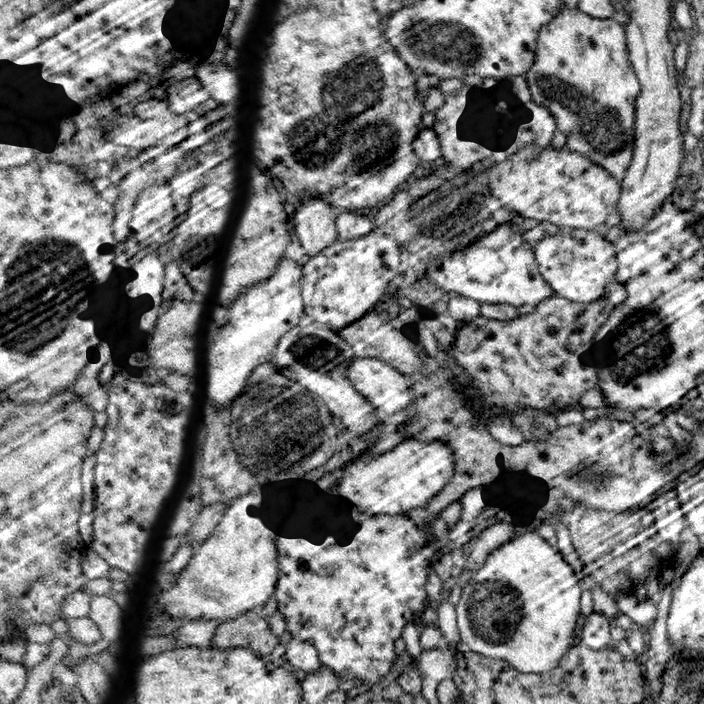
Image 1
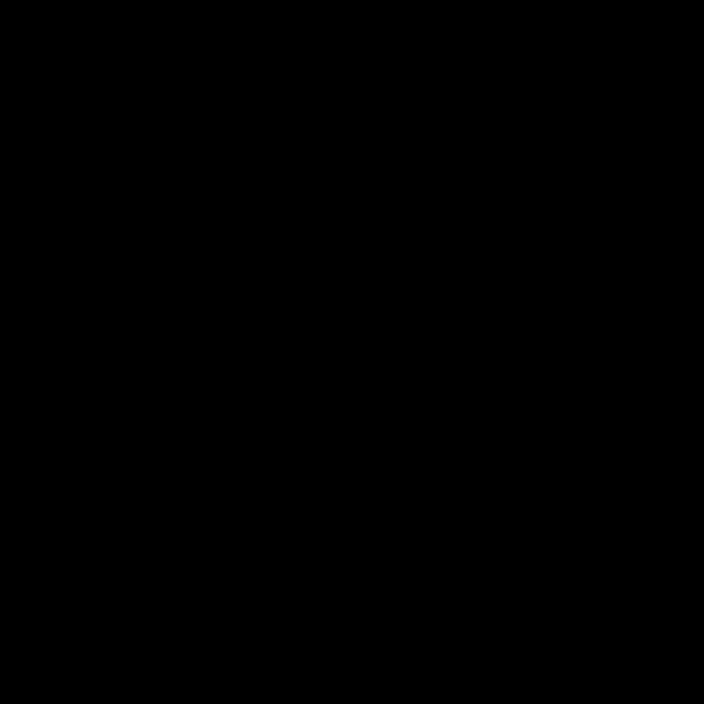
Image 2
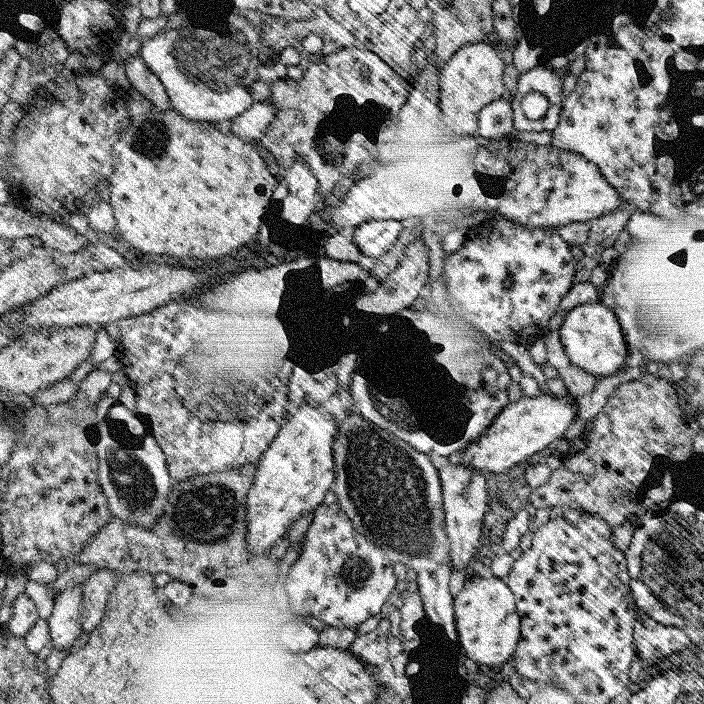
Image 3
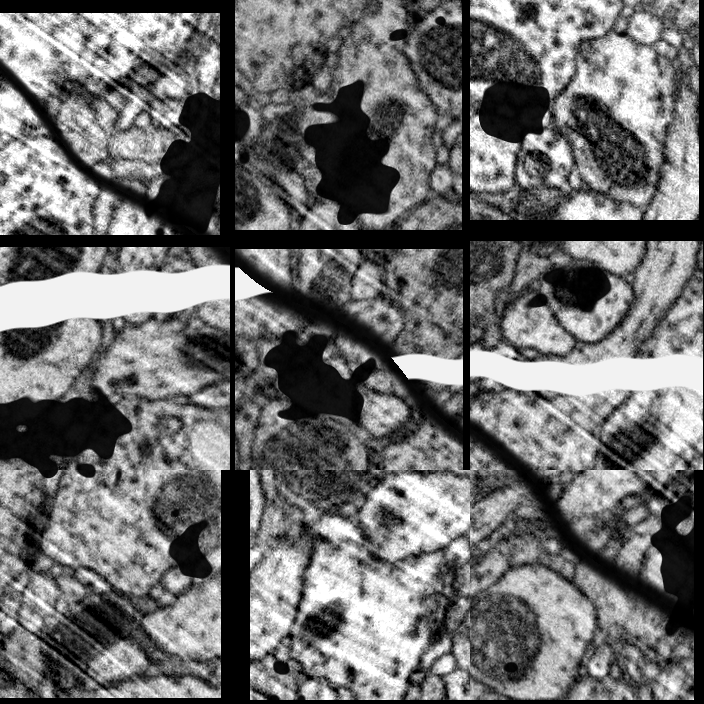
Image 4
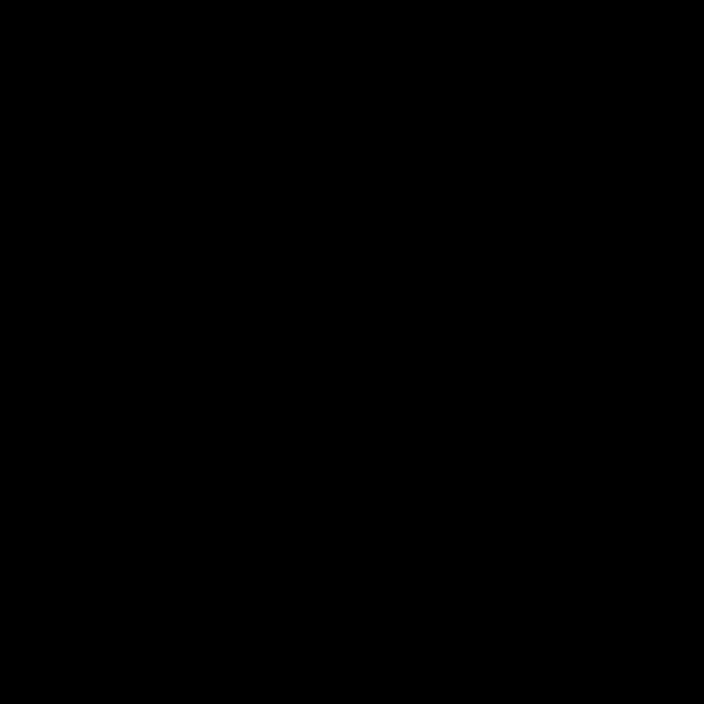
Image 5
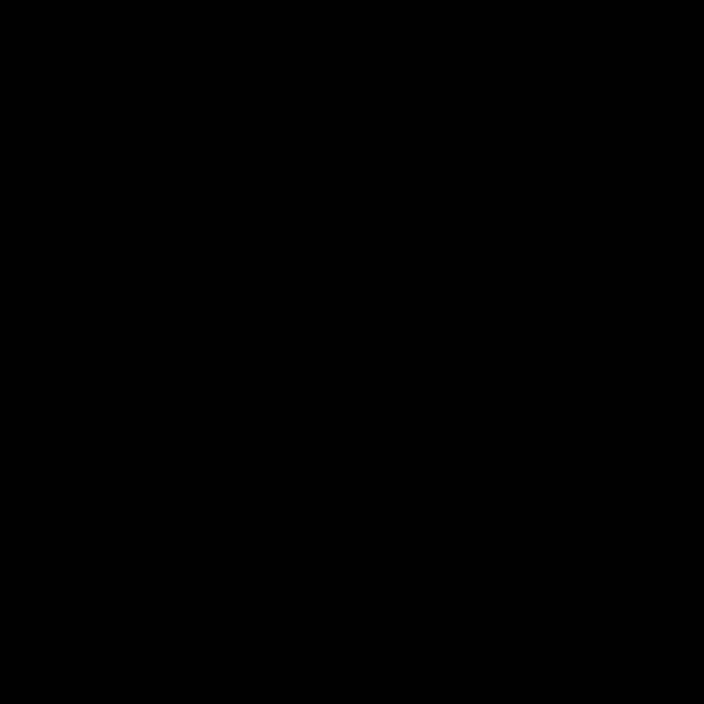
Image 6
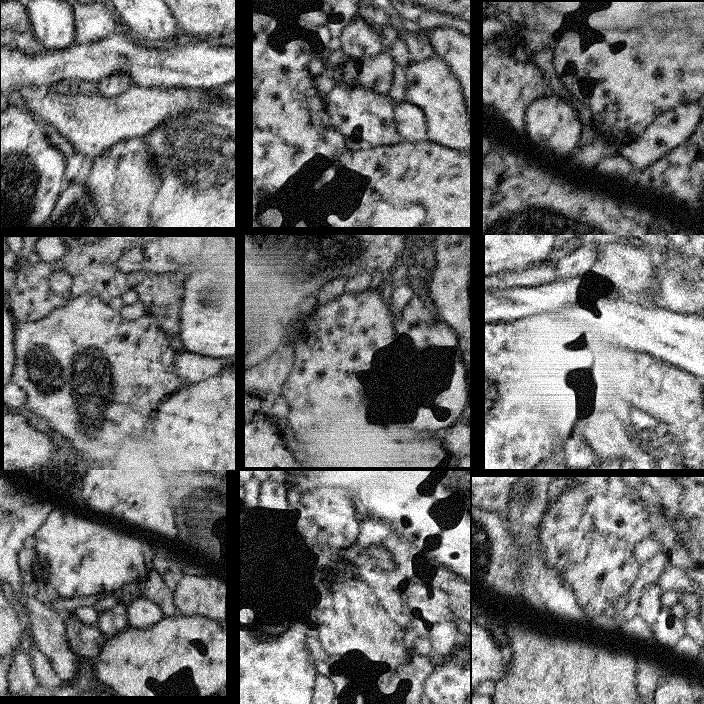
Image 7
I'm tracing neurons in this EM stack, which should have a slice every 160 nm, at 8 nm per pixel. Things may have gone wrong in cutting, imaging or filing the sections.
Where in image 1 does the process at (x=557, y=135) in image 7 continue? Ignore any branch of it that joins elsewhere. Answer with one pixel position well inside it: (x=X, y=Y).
(x=579, y=263)

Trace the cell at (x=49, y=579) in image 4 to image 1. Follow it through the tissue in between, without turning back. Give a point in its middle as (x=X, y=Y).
(x=108, y=612)

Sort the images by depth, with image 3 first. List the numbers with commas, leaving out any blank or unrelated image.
3, 7, 1, 4

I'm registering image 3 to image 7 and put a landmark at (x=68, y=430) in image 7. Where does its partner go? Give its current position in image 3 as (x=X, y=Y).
(x=357, y=182)

